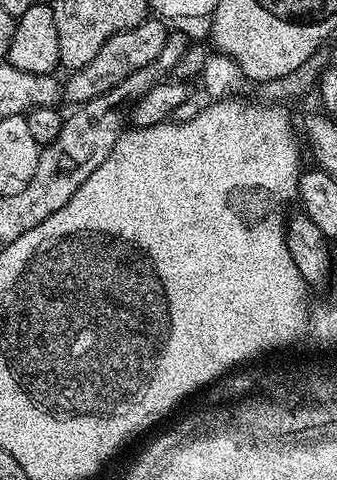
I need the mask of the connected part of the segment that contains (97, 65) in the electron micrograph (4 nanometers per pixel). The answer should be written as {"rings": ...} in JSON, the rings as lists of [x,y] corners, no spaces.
{"rings":[[[150,16],[145,22],[136,24],[124,32],[104,40],[104,48],[100,48],[100,52],[96,52],[96,56],[92,60],[88,60],[88,64],[84,64],[84,68],[73,71],[69,75],[70,79],[65,79],[65,101],[67,103],[70,101],[70,104],[81,104],[88,100],[96,100],[96,96],[104,96],[104,92],[116,88],[124,80],[128,80],[128,76],[132,76],[132,72],[144,68],[144,64],[152,64],[152,60],[156,60],[156,56],[160,56],[166,43],[167,33],[167,23]]]}

